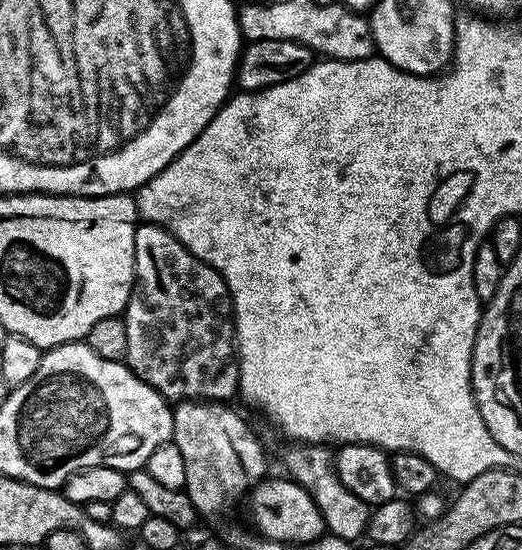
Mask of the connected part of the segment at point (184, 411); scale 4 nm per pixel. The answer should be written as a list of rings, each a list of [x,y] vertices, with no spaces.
[[[187,400],[173,408],[173,439],[171,441],[183,453],[183,462],[187,469],[187,482],[184,490],[191,498],[195,510],[202,517],[217,516],[237,503],[244,501],[249,493],[266,479],[265,452],[257,441],[249,424],[225,402],[198,402]]]

